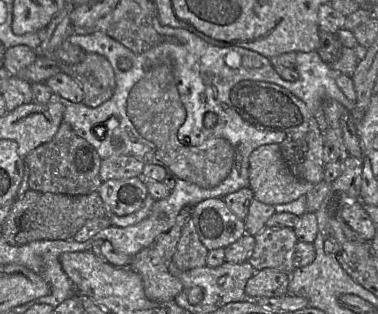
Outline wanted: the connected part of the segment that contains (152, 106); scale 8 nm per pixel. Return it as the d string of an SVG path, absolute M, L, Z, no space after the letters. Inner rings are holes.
M157 16L152 17L152 25L159 34L159 43L140 54L132 52L105 33L70 35L69 43L79 46L86 53L102 55L109 61L115 75L115 92L109 100L97 107L89 107L83 102L74 103L57 94L52 94L52 101L57 101L64 106L63 121L68 123L79 137L91 144L101 159L112 155L133 156L145 164L161 166L175 180L175 187L164 199L155 201L147 195L142 207L130 215L108 214L111 226L94 235L86 247L77 247L75 250L59 253L59 263L63 253L91 251L93 242L98 239L109 241L117 251L134 256L142 249L152 246L162 233L170 230L183 208L193 207L205 199L223 198L230 193L249 187L250 154L262 145L280 145L285 140L286 134L254 126L238 114L231 105L230 90L240 81L269 82L285 88L302 100L320 123L322 121L322 106L327 99L337 100L349 112L355 107L355 102L349 100L336 84L336 77L341 73L324 62L316 51L296 52L294 69L298 73L298 79L286 81L275 71L270 59L257 52L239 47L210 45L186 29L162 25ZM121 58L132 61L132 67L129 70L123 71L119 68L118 62ZM207 112L218 115L218 122L212 128L206 128L203 124L204 115Z

